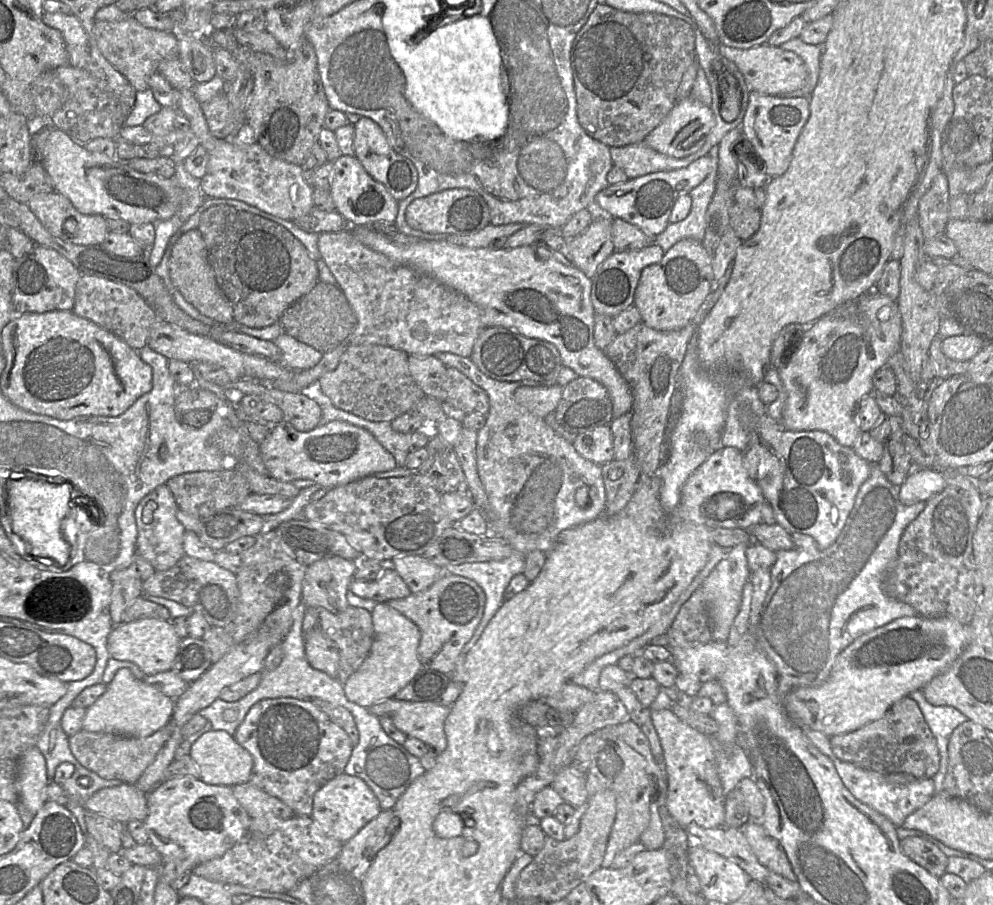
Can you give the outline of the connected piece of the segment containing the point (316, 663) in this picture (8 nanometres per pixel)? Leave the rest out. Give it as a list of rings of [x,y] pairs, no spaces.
[[[320,627],[304,634],[305,654],[309,664],[332,678],[337,678],[339,649]]]

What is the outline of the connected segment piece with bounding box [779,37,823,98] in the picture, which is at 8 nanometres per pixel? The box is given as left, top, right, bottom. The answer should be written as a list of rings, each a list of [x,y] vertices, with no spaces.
[[[795,37],[784,42],[779,47],[795,52],[803,60],[807,69],[807,78],[804,86],[785,96],[809,98],[817,84],[823,45],[808,44],[799,37]]]

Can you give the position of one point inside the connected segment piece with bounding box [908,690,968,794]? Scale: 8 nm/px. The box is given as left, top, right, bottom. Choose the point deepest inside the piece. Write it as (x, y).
(942, 720)

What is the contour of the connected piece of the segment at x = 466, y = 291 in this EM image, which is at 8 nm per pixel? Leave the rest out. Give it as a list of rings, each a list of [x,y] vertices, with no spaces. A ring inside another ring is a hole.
[[[348,226],[345,230],[347,229],[366,247],[463,294],[479,307],[484,327],[504,327],[525,337],[553,344],[560,354],[562,366],[570,368],[578,376],[592,378],[606,388],[612,400],[613,419],[632,410],[632,391],[629,384],[605,351],[598,349],[594,343],[595,312],[591,303],[591,279],[575,266],[566,266],[551,258],[542,252],[542,249],[536,252],[538,247],[542,248],[540,243],[514,249],[474,249],[448,244],[441,240],[419,240],[412,244],[404,244],[393,241],[370,226]]]

